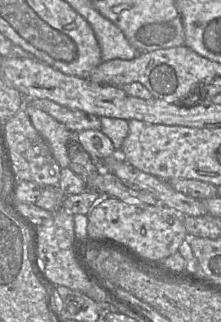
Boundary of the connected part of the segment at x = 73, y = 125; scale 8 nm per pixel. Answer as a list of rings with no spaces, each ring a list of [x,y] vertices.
[[[35,98],[25,100],[62,123],[72,133],[88,129],[101,129],[100,118],[96,115],[62,106],[49,99]]]

